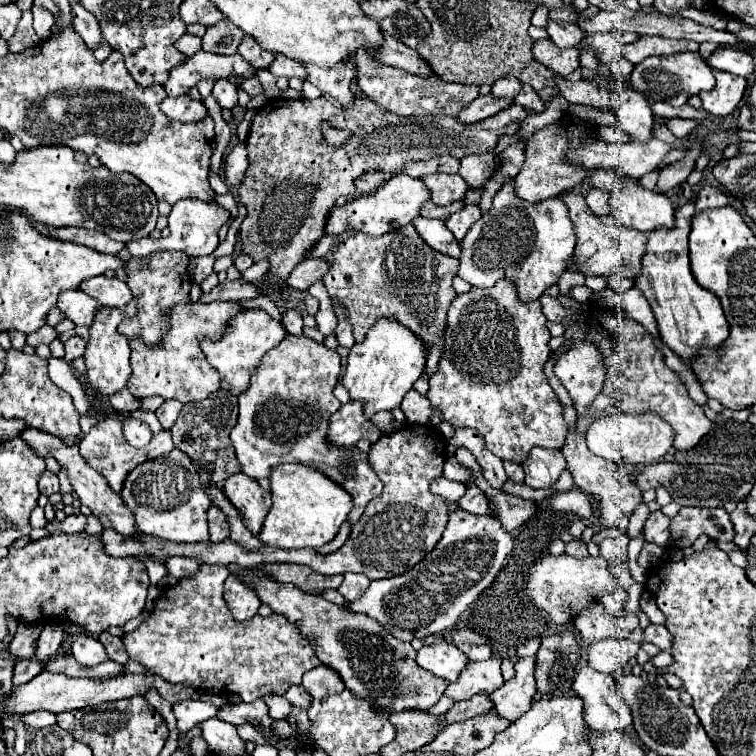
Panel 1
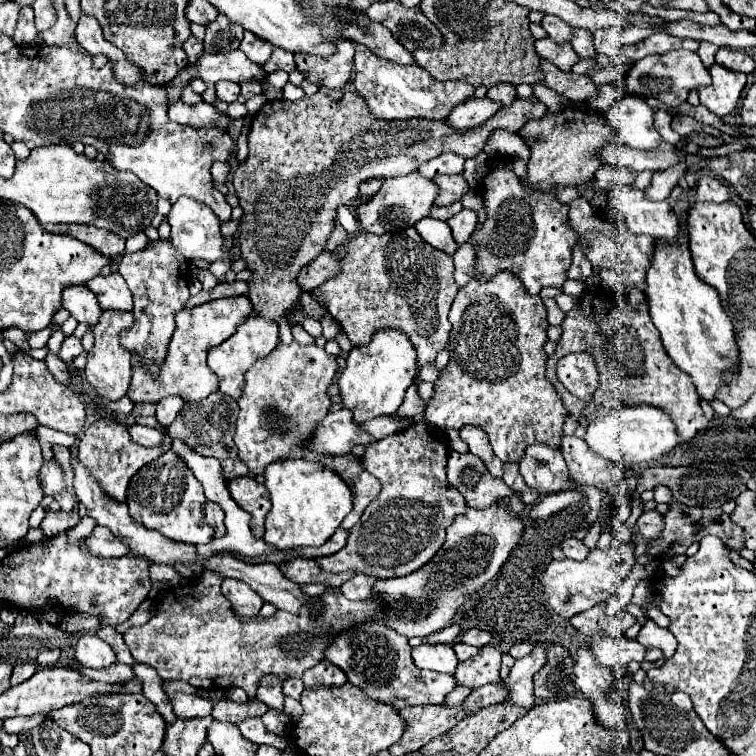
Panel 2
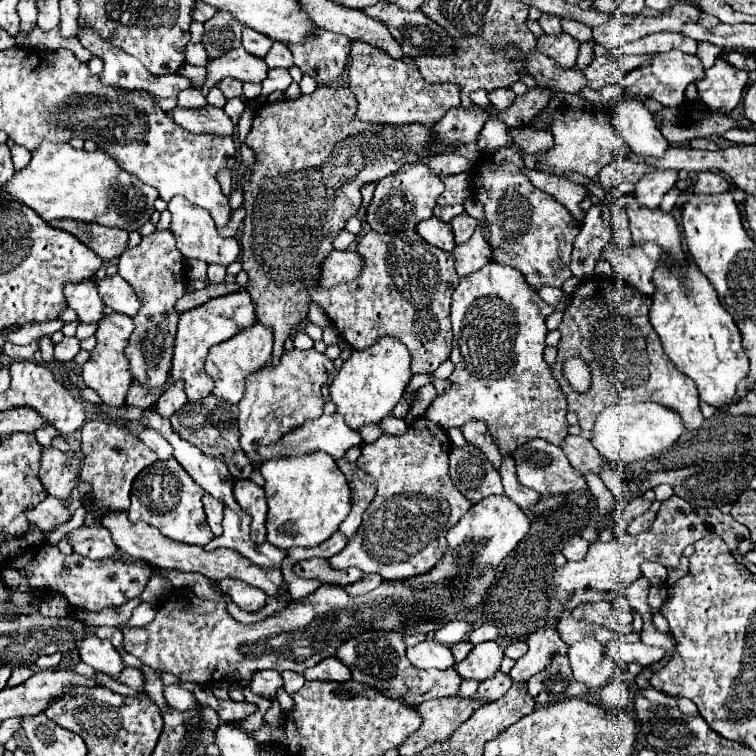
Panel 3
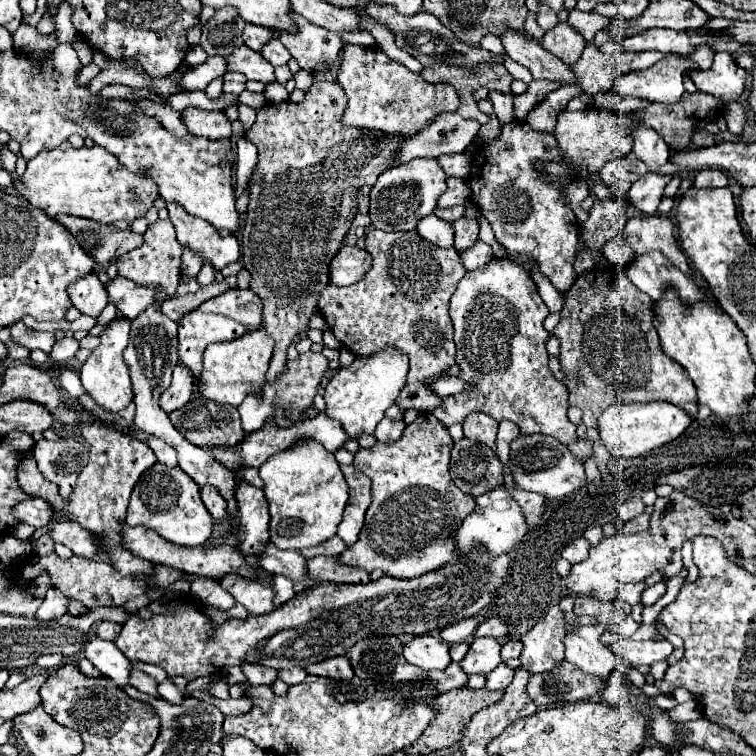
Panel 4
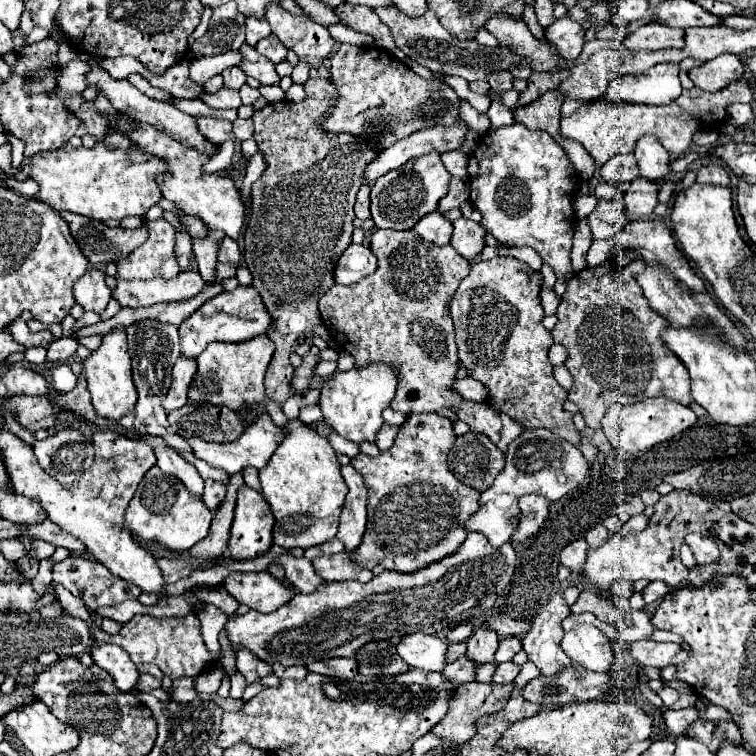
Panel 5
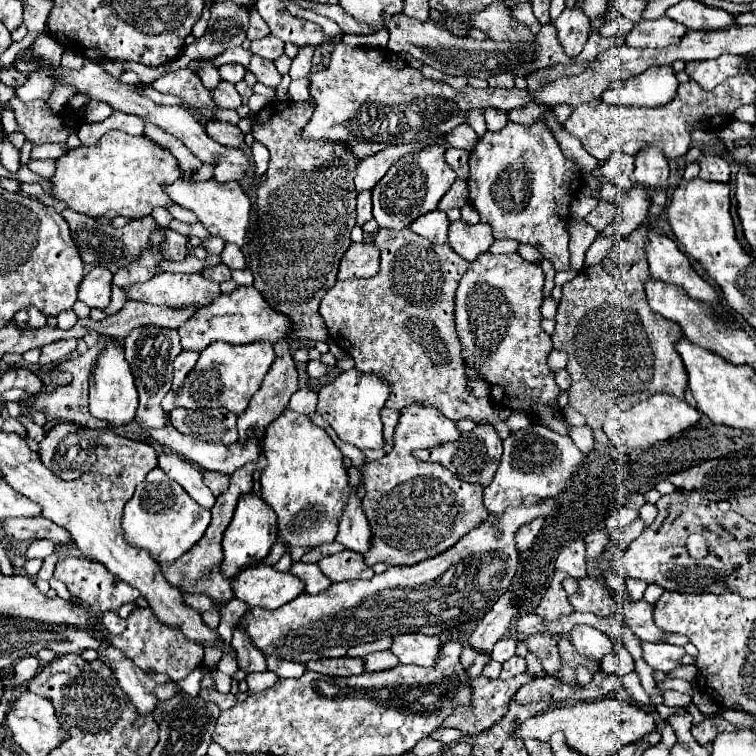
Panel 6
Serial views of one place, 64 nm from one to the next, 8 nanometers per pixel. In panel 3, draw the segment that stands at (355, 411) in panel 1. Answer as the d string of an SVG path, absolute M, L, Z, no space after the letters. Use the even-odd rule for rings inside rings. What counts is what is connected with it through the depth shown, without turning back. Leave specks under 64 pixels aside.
M322 414L320 418L304 424L304 428L298 428L294 434L288 434L280 444L276 444L276 448L268 448L264 456L288 458L288 456L302 456L322 450L338 460L344 458L348 448L360 444L364 444L360 432L352 430L346 424L344 416Z

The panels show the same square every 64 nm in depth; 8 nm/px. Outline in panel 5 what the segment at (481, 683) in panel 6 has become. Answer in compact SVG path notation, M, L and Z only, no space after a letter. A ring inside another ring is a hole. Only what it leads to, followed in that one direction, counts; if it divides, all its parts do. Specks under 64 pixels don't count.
M468 682L454 690L452 698L448 700L448 712L446 716L430 730L438 738L442 738L442 748L464 744L464 740L470 740L472 732L476 732L474 720L480 716L486 716L488 712L496 712L496 708L504 708L504 700L508 700L512 692L512 684L494 686L494 684L480 684L480 682Z

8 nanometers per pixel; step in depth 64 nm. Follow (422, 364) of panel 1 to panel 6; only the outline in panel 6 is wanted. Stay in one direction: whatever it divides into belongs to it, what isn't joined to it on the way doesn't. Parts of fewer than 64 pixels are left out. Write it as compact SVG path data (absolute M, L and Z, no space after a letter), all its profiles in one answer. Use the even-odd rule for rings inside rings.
M352 368L348 372L340 372L336 378L332 378L320 388L316 410L344 442L354 444L360 450L368 450L368 448L380 450L384 444L380 410L384 408L388 396L390 396L390 386L386 380L380 380L380 376L364 374Z

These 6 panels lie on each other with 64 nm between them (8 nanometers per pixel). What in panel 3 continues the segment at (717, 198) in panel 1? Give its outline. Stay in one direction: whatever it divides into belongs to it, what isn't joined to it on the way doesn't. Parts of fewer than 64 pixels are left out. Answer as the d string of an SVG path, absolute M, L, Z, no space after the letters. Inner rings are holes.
M714 172L698 174L698 180L694 184L696 194L722 194L722 192L728 192L728 190L730 190L728 180L720 174L714 174Z

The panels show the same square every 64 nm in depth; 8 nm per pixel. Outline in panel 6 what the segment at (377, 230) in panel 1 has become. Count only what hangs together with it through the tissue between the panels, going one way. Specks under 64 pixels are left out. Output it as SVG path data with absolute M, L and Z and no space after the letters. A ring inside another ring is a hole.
M432 146L424 152L416 152L416 156L404 156L400 164L394 164L384 174L384 178L372 190L372 212L380 228L408 228L418 216L422 216L424 212L432 212L438 206L440 198L456 180L456 174L452 172L452 168L448 168L444 160L444 150L446 148Z

